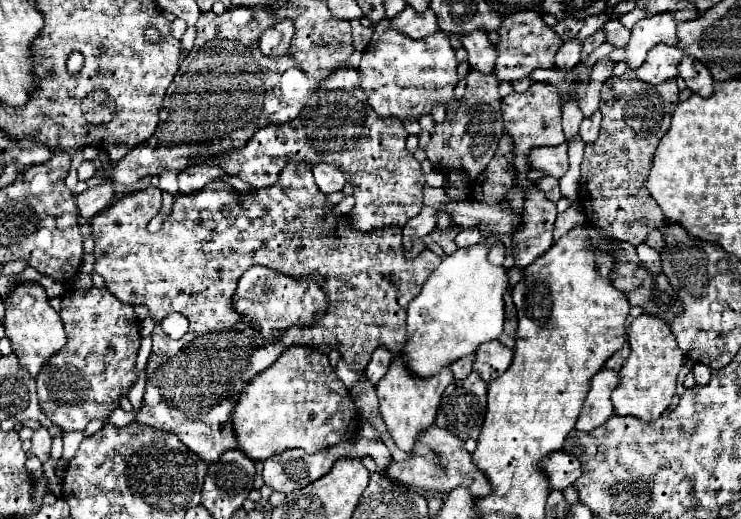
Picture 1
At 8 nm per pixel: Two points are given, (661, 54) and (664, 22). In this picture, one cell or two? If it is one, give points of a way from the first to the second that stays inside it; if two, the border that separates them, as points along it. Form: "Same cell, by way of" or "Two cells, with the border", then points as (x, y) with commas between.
Two cells, with the border (635, 70), (641, 67), (641, 64), (646, 60), (649, 50), (652, 50), (657, 44), (665, 43), (669, 46), (678, 46)

